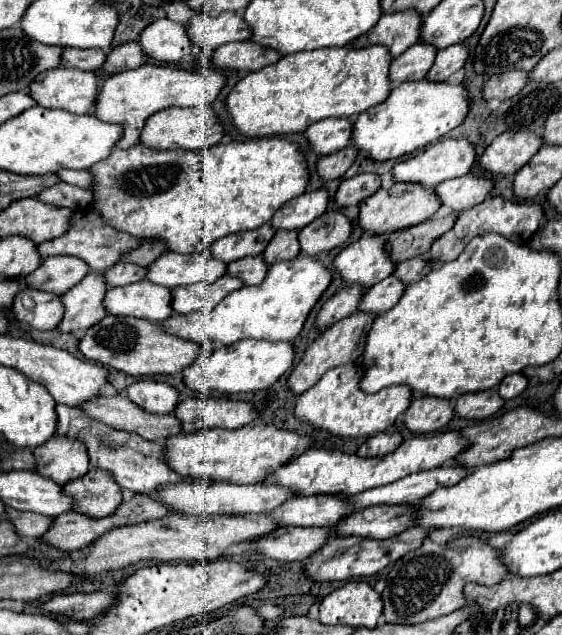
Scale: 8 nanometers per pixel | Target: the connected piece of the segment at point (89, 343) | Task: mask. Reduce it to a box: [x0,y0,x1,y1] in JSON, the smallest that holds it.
[78,315,202,377]

